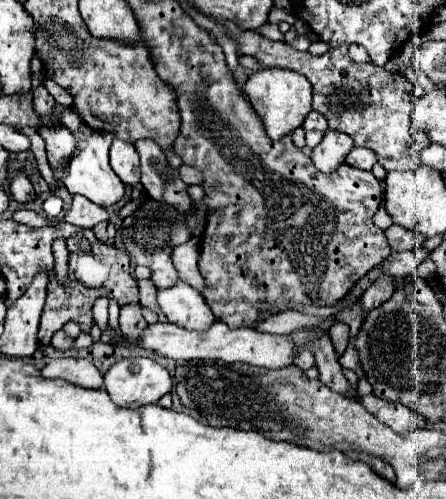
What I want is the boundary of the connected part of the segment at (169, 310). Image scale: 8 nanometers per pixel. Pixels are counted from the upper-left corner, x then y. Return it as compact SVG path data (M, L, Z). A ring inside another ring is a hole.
M177 282L177 286L169 290L159 290L157 300L169 322L181 328L209 330L215 322L215 316L205 298L185 282Z

